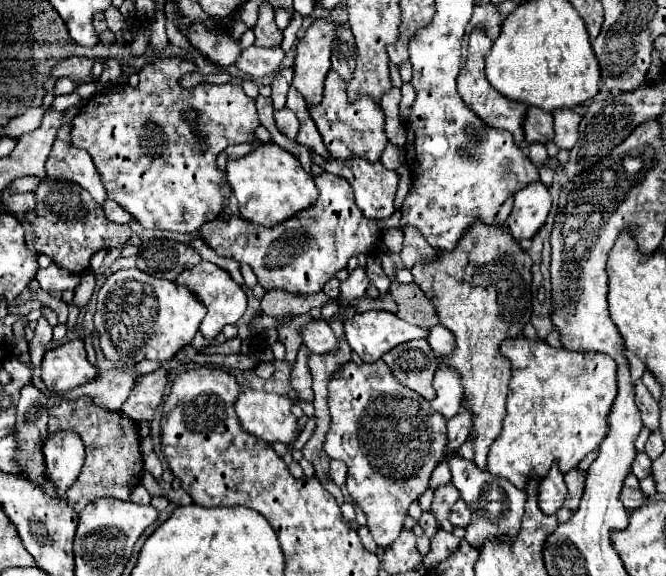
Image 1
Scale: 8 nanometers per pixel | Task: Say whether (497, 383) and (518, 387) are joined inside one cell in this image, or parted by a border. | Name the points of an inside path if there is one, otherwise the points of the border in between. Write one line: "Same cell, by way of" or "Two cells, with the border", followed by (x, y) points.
Two cells, with the border (502, 425), (506, 415), (506, 400), (512, 367), (510, 359), (507, 359), (501, 353), (501, 344)

